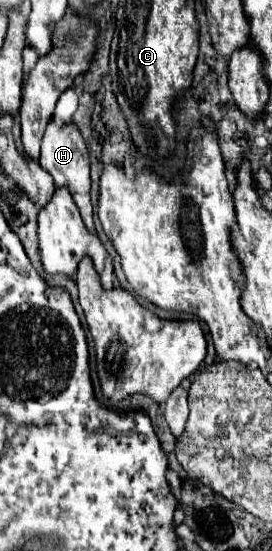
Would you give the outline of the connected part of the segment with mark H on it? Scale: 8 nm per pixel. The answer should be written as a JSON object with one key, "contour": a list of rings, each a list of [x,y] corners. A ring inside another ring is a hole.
{"contour":[[[54,122],[48,124],[44,138],[42,138],[42,154],[40,154],[40,166],[54,178],[56,186],[66,186],[82,214],[82,220],[86,228],[94,234],[94,222],[92,222],[92,202],[90,202],[90,164],[88,164],[88,150],[84,146],[82,134],[74,124],[68,126],[56,126]]]}

